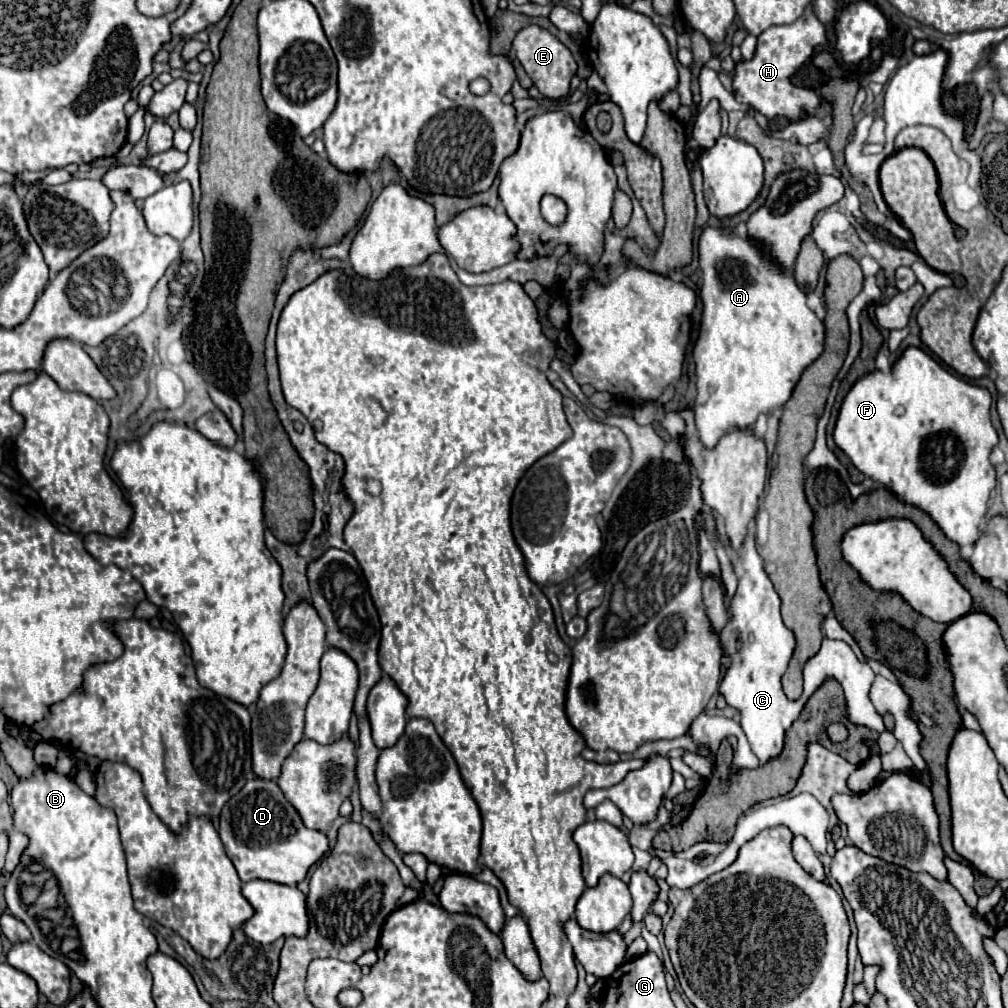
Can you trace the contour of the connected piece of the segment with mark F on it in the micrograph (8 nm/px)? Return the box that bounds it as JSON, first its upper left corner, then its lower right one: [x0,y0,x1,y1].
[833,346,997,546]

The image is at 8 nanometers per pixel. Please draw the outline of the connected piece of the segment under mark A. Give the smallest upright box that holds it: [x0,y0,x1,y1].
[693,226,825,448]

